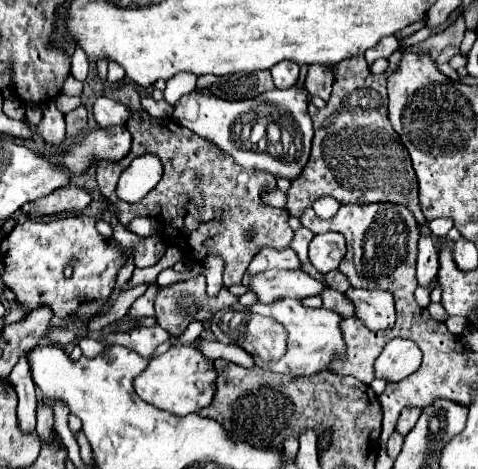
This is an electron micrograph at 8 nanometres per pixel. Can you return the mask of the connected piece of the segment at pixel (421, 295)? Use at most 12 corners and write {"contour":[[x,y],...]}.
{"contour":[[437,278],[433,284],[419,286],[415,290],[415,300],[423,308],[429,306],[431,290],[437,286]]}

